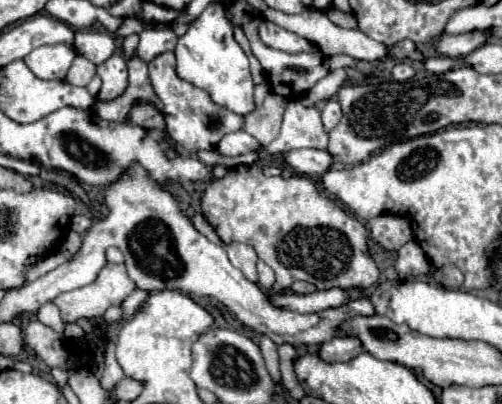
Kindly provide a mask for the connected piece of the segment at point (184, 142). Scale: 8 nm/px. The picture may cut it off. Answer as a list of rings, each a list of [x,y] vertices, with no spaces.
[[[164,52],[156,60],[148,64],[150,80],[164,104],[164,118],[166,118],[166,130],[168,134],[178,142],[178,146],[186,148],[188,152],[196,150],[214,150],[216,144],[230,132],[236,132],[244,126],[244,116],[234,114],[232,110],[218,106],[210,94],[202,88],[192,86],[190,82],[182,80],[176,74],[176,56],[174,52]]]

